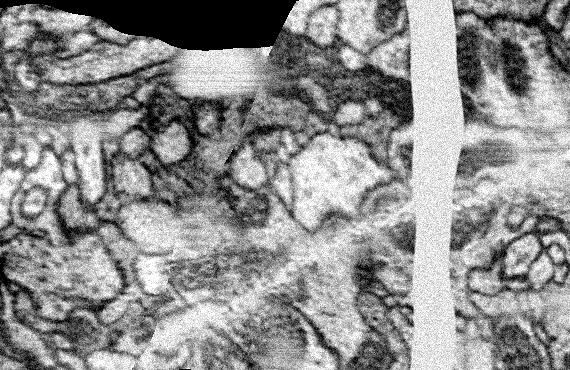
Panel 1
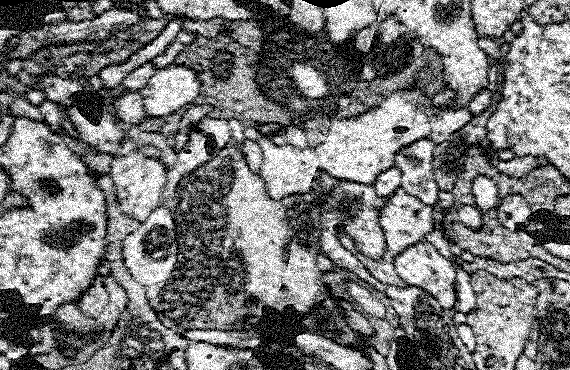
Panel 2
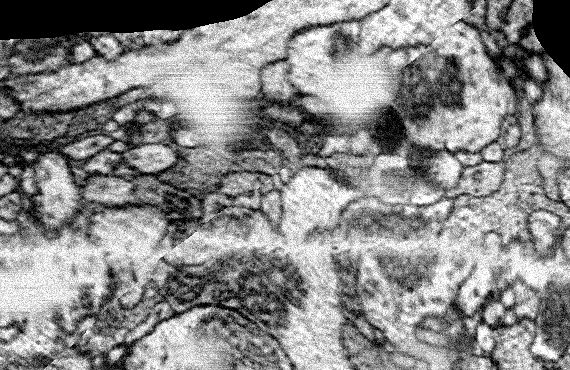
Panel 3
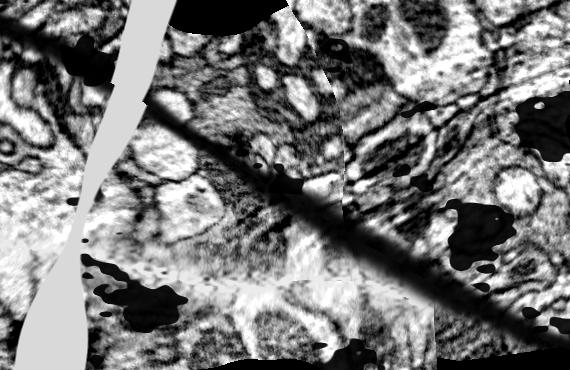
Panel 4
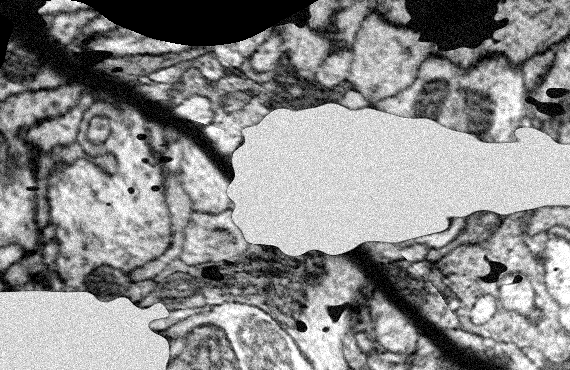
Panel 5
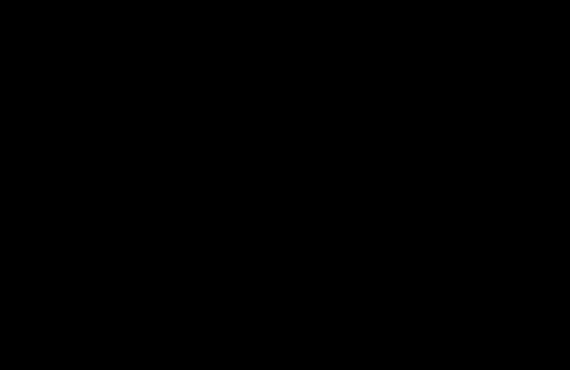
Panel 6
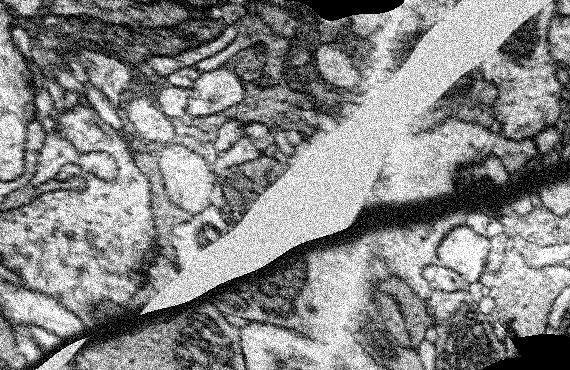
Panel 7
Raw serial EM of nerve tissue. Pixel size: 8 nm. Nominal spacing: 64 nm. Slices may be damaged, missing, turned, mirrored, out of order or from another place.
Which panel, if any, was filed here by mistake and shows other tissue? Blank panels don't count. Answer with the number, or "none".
none

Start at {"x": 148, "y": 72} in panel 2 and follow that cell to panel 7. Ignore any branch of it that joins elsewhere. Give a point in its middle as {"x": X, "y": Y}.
{"x": 182, "y": 80}

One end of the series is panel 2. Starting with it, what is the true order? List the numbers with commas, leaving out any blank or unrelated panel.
2, 7, 4, 5, 1, 3

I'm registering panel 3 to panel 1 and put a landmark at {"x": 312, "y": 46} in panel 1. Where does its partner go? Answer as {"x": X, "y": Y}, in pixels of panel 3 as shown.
{"x": 272, "y": 96}

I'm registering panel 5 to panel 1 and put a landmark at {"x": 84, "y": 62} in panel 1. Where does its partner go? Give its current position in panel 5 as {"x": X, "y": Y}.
{"x": 116, "y": 38}

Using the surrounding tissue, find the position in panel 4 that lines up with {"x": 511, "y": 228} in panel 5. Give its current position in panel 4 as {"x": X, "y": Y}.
{"x": 485, "y": 131}

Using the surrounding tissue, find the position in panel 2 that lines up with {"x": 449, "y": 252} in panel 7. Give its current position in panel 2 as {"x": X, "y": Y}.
{"x": 414, "y": 274}

